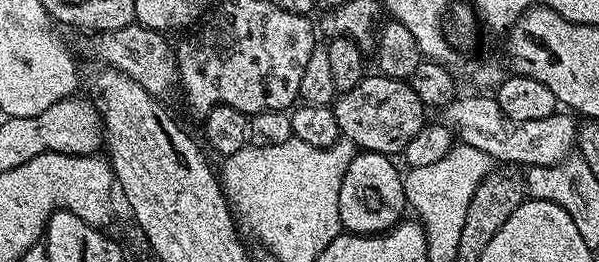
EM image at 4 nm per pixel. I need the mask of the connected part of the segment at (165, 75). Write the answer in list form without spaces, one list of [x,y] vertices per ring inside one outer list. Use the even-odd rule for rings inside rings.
[[[134,23],[116,30],[96,32],[92,37],[87,45],[87,53],[93,60],[100,61],[100,66],[129,75],[129,79],[141,83],[141,87],[145,87],[145,91],[154,97],[163,99],[166,93],[176,92],[179,84],[179,59],[164,34]]]

